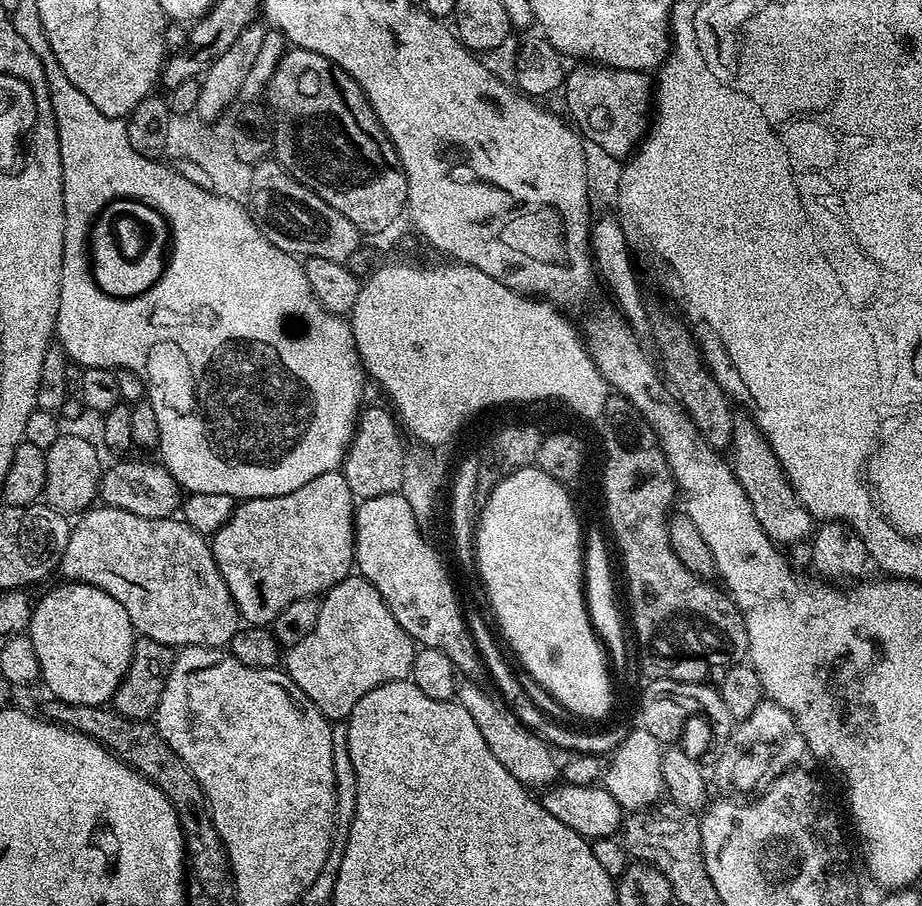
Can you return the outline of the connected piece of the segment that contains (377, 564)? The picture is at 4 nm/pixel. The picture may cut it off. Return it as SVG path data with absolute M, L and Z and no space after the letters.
M400 492L382 494L378 498L360 500L355 505L354 515L356 517L356 554L354 557L354 568L365 580L371 582L382 594L390 614L410 634L410 638L415 640L417 645L442 650L442 654L447 654L450 662L454 662L457 673L466 675L468 678L476 678L482 672L482 661L480 651L476 648L475 642L468 630L467 622L464 619L461 601L456 601L456 588L452 585L452 580L448 577L448 572L444 569L444 564L440 561L440 556L428 545L426 537L420 533L422 524L416 520L410 504Z

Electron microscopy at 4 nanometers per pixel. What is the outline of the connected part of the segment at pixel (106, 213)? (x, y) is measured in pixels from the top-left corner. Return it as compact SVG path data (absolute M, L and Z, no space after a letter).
M111 200L92 222L92 230L88 234L90 260L97 269L108 272L112 268L112 276L96 276L96 284L107 296L123 300L129 296L138 296L149 287L164 271L170 255L170 229L168 220L157 208L141 200Z

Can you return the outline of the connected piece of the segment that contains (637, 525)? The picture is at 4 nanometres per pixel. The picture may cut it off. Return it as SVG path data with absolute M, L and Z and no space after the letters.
M612 400L608 404L608 421L607 421L607 441L608 441L608 502L611 511L606 515L606 524L610 528L611 539L620 536L620 543L624 545L624 552L628 559L628 565L622 569L622 576L628 579L628 596L632 599L632 628L636 631L636 640L640 643L640 664L644 667L644 672L648 678L652 680L677 680L683 684L706 684L709 682L718 682L726 674L726 670L730 670L735 664L745 663L748 654L748 635L746 634L746 626L742 614L736 608L736 603L732 601L727 591L715 588L714 583L707 579L700 579L691 573L682 562L678 560L678 555L674 554L674 550L670 546L670 538L668 537L668 521L670 510L668 507L672 504L672 499L677 499L678 489L676 487L676 479L672 477L672 471L668 465L664 452L660 449L660 444L656 440L656 435L652 433L652 428L648 424L641 424L641 420L632 412L628 404L621 403L621 400Z

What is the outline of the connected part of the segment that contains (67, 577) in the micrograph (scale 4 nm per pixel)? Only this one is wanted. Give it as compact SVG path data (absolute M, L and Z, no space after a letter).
M93 506L87 509L77 520L80 521L78 521L77 524L75 521L75 523L71 525L68 533L68 541L66 542L66 550L62 554L58 565L59 575L64 575L61 577L63 577L65 581L89 584L95 588L106 590L106 594L110 594L110 598L122 602L122 610L126 610L126 614L130 614L130 622L132 623L133 629L145 640L162 642L169 646L175 646L177 649L191 648L192 646L223 649L225 646L231 645L234 634L239 632L242 627L240 612L237 610L234 598L230 594L230 590L226 586L226 582L214 562L211 543L209 543L205 537L201 536L200 533L195 532L189 524L185 524L183 519L147 520L145 517L128 513L126 510L107 506Z

